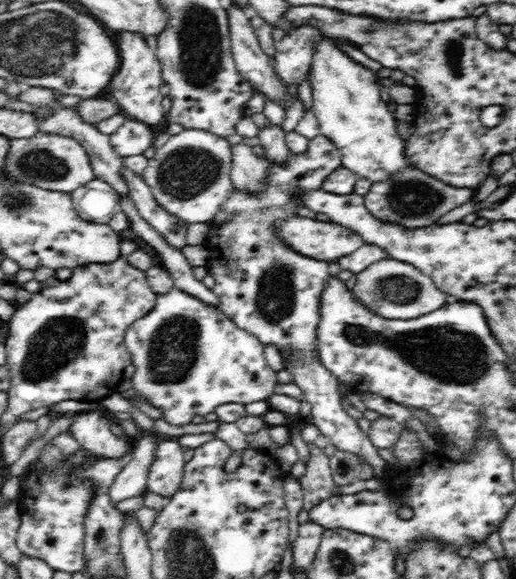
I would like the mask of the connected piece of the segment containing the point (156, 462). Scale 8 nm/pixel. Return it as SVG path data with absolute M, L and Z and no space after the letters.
M171 438L157 445L148 472L147 491L169 499L180 487L186 463L181 448L177 439Z

